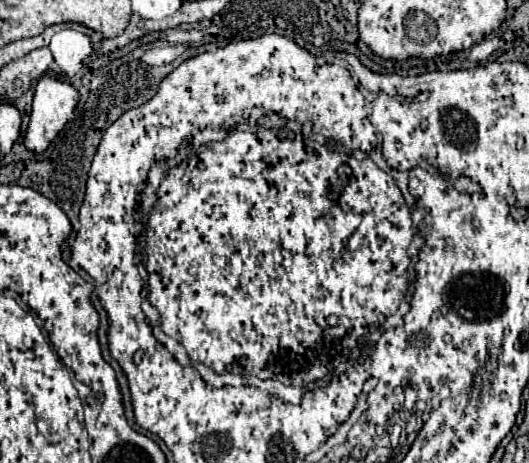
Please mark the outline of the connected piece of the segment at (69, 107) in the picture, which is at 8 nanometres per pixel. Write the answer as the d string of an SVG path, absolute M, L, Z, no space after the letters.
M48 75L40 77L34 93L30 125L24 137L26 149L36 153L46 151L50 141L72 119L78 99L80 95L70 83Z

